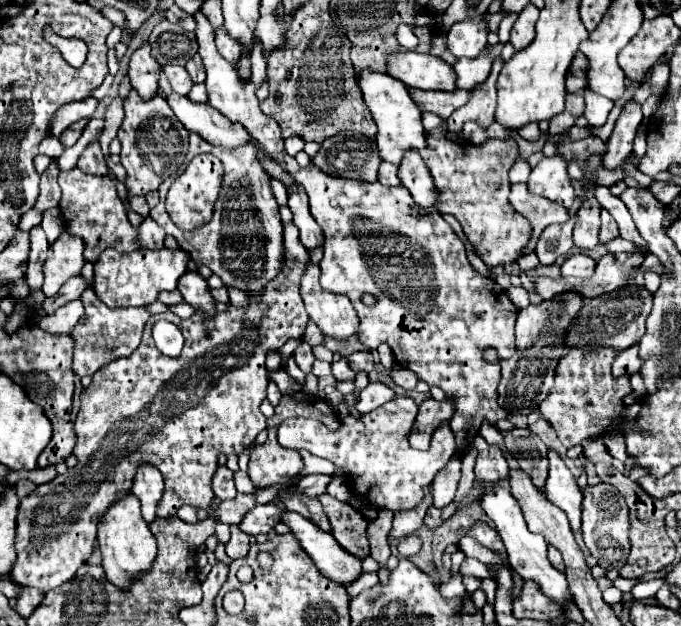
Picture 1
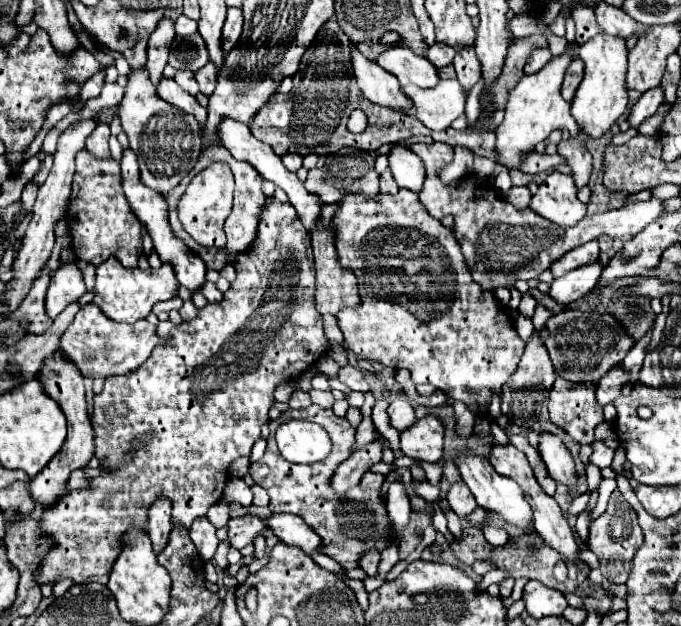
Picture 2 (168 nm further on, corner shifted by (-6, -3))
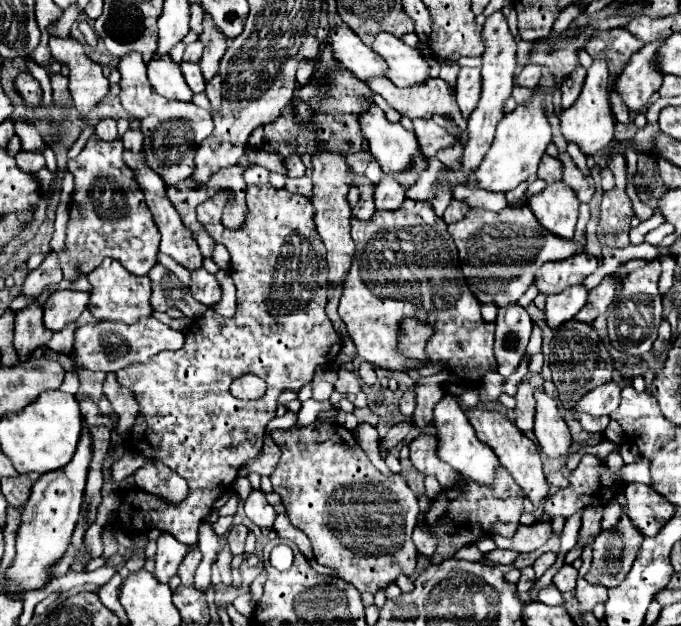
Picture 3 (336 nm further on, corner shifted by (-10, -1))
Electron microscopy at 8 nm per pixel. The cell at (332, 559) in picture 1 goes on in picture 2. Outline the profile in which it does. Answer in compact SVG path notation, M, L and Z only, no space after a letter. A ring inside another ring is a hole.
M270 514L264 524L274 532L274 536L288 544L288 546L298 546L304 552L320 552L320 538L312 528L302 520L292 514Z

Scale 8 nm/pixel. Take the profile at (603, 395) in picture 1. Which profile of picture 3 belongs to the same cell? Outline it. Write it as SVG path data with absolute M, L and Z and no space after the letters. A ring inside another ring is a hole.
M570 410L570 412L578 418L578 422L582 424L582 428L584 428L586 432L590 432L590 434L600 434L600 432L604 432L610 422L610 417L608 416L586 416L586 414L580 414L580 412L576 412L576 410Z

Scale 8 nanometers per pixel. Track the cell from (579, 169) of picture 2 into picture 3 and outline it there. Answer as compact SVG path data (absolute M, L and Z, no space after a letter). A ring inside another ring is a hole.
M560 154L558 156L564 162L564 182L576 192L580 202L590 202L594 194L594 178L590 174L584 174L570 158L570 154Z

